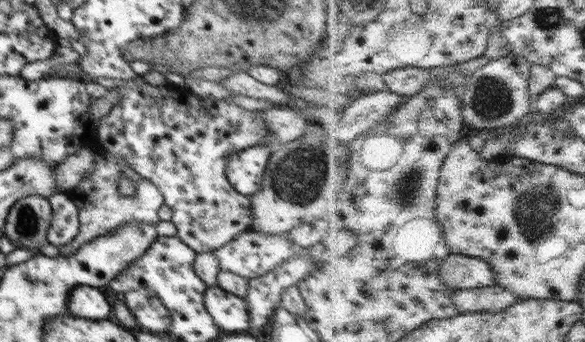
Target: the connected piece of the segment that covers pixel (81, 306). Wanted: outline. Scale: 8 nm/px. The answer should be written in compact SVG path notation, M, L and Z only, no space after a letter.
M77 285L69 291L69 313L92 321L109 318L111 305L98 289L87 285Z

